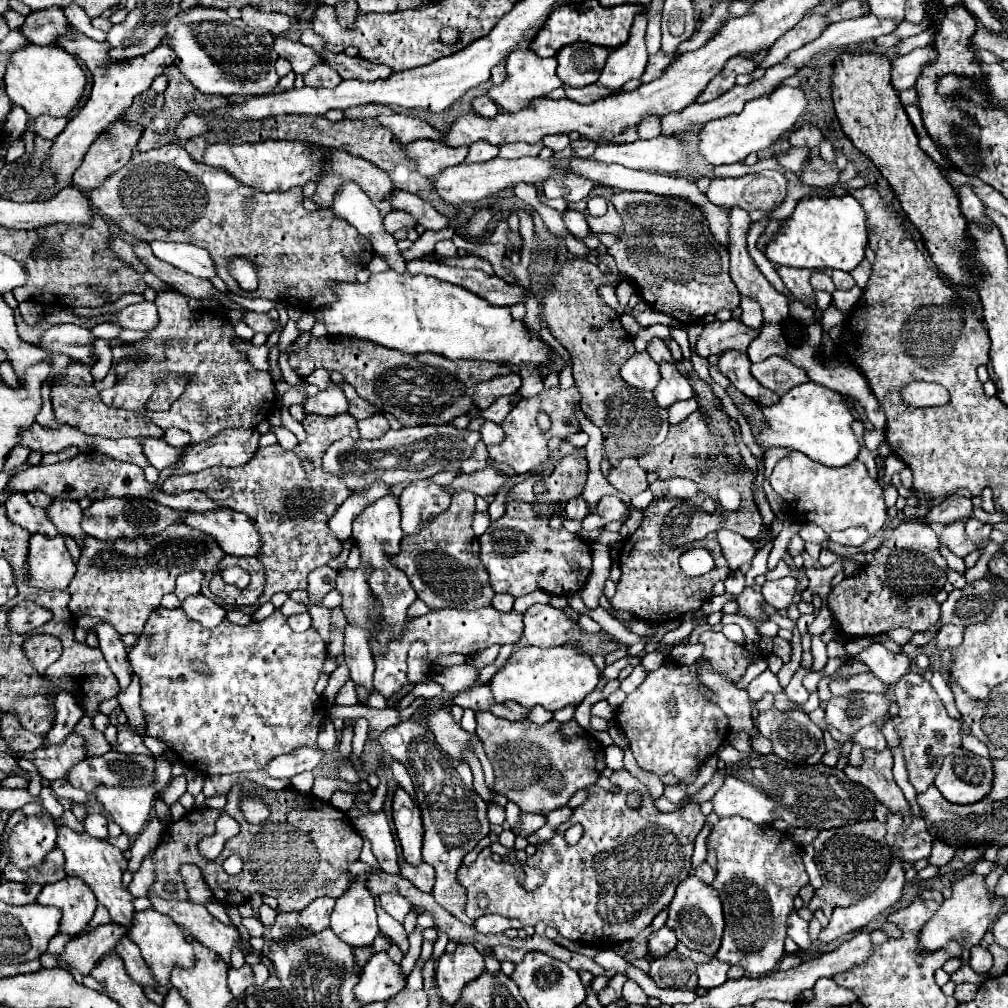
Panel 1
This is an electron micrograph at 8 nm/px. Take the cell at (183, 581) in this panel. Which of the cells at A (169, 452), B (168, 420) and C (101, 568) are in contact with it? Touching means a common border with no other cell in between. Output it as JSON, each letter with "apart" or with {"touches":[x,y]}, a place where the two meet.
{"A":"apart","B":"apart","C":{"touches":[186,572]}}

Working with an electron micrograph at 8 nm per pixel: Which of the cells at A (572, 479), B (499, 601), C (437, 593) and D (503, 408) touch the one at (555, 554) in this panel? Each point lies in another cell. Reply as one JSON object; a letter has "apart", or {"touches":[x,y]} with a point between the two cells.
{"A":{"touches":[539,512]},"B":{"touches":[506,593]},"C":{"touches":[485,567]},"D":"apart"}

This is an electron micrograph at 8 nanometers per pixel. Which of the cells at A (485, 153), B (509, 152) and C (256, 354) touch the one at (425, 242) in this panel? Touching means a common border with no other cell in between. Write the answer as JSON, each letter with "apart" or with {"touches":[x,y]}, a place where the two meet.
{"A":"apart","B":"apart","C":"apart"}

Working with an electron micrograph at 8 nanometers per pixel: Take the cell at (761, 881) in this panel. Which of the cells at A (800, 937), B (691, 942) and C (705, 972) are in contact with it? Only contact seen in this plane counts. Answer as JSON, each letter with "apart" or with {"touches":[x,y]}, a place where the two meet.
{"A":{"touches":[786,921]},"B":{"touches":[723,916]},"C":{"touches":[722,961]}}

